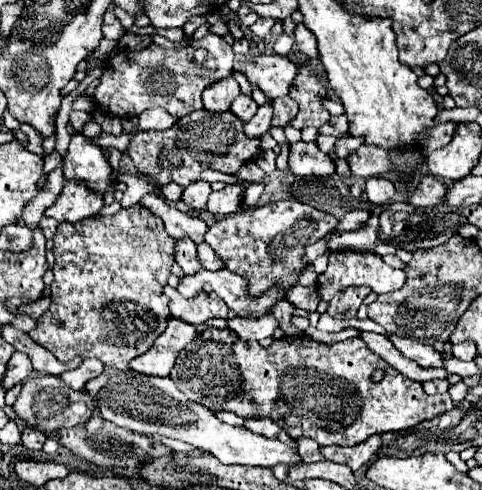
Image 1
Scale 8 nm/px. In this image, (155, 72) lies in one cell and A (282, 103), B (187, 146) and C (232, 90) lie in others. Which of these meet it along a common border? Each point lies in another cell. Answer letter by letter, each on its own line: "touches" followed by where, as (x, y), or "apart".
A: apart
B: touches (189, 113)
C: touches (209, 87)

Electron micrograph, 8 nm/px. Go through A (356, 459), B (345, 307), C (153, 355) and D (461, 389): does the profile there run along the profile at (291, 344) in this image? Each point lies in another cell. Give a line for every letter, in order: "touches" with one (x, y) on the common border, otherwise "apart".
A: touches (352, 444)
B: apart
C: touches (179, 353)
D: touches (451, 399)

